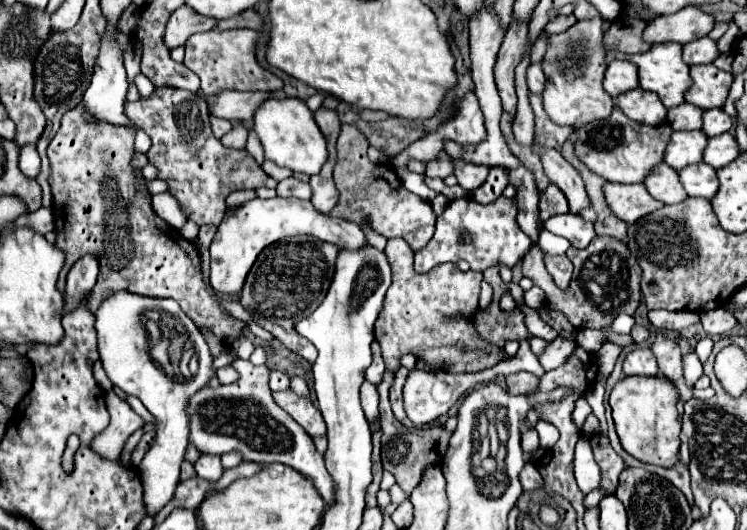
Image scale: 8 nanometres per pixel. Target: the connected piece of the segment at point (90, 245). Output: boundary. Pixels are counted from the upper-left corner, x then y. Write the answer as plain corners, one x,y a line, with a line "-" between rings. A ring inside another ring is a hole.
81,105
63,115
61,127
47,147
51,161
49,183
53,189
55,245
65,253
57,289
64,294
69,267
85,253
95,253
101,257
101,270
87,300
90,311
95,311
95,305
115,289
127,289
147,297
169,297
181,305
195,325
211,329
211,333
223,337
223,341
235,341
245,329
245,323
227,313
213,295
223,301
239,301
239,297
209,289
203,279
197,247
151,209
145,179
135,179
129,167
131,155
135,153
135,131
125,125
85,123
83,117
79,117
79,109

